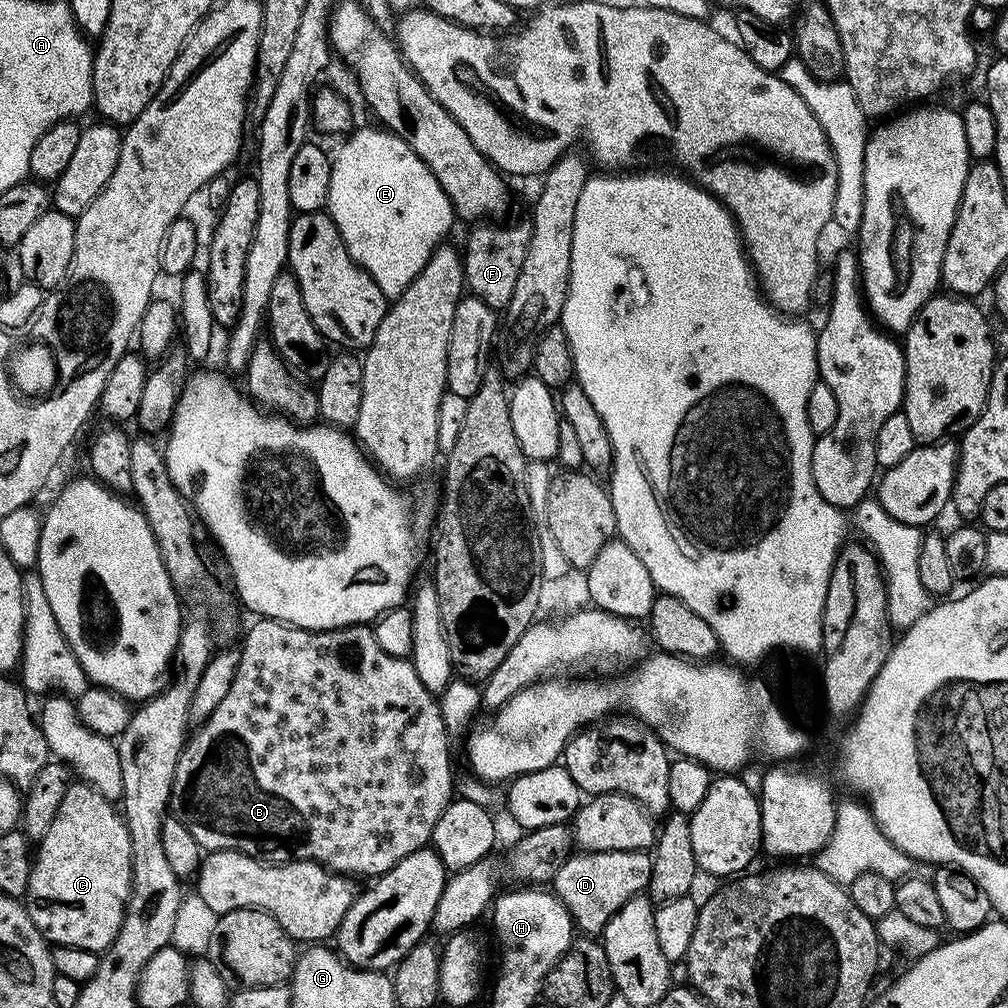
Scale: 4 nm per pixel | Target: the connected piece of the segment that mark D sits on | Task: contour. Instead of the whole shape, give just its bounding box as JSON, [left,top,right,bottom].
[551,851,652,934]

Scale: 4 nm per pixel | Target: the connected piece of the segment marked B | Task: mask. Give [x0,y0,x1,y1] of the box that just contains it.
[170,618,454,878]

